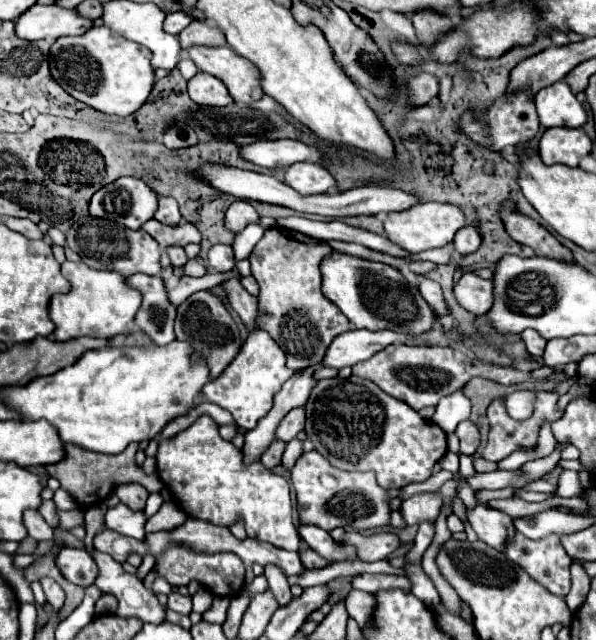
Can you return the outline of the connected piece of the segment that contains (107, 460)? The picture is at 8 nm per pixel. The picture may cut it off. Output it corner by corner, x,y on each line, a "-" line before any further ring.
73,443
65,445
65,453
67,457
55,465
49,465
47,471
61,481
61,487
81,505
99,505
103,503
111,491
117,487
117,485
123,485
123,483
139,483
143,485
149,493
155,493
155,491
161,491
161,481
157,479
155,473
151,475
145,475
141,467
135,465
135,453
137,453
137,443
131,443
123,453
117,453
117,455
101,455
101,453
95,453
95,451
85,451
83,447
77,447

